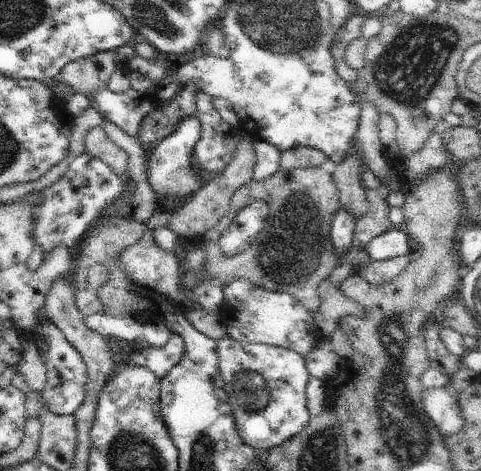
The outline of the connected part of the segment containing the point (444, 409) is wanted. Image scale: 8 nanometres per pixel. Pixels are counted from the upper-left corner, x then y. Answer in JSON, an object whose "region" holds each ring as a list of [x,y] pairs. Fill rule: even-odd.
{"region":[[[451,386],[443,387],[430,387],[423,390],[423,407],[425,413],[429,415],[430,420],[433,421],[439,435],[446,437],[453,437],[455,433],[461,431],[461,427],[464,425],[463,411],[458,403],[458,398],[456,395],[451,393]]]}

